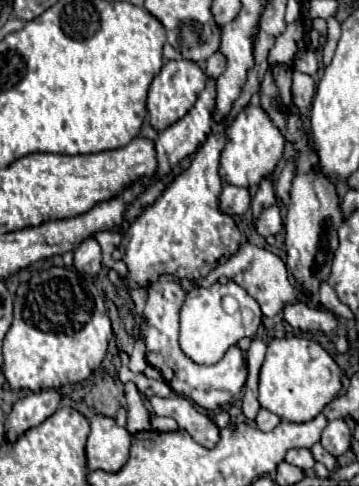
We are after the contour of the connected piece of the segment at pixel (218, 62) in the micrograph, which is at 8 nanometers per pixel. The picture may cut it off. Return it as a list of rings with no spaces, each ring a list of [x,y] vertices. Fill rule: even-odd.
[[[221,53],[211,55],[205,63],[205,75],[211,77],[211,79],[217,79],[223,73],[223,69],[225,69],[225,59],[223,59]]]

